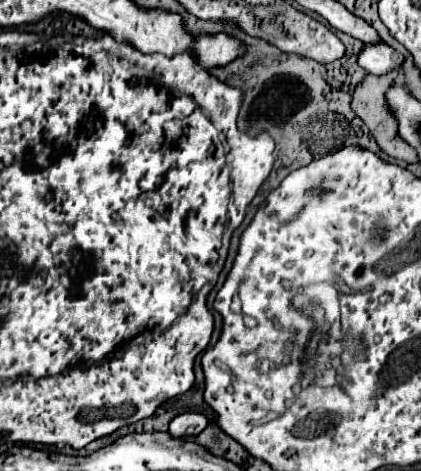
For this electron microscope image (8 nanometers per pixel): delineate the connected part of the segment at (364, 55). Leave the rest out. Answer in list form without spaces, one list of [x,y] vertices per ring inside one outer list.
[[[382,41],[380,43],[364,43],[362,51],[358,53],[358,65],[374,75],[384,75],[390,69],[400,67],[402,61],[404,61],[404,55]]]

